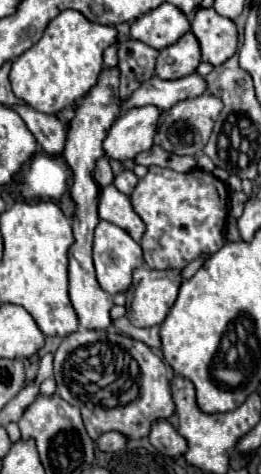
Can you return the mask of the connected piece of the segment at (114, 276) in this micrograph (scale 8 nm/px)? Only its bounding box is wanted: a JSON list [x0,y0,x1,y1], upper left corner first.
[93,220,143,294]

